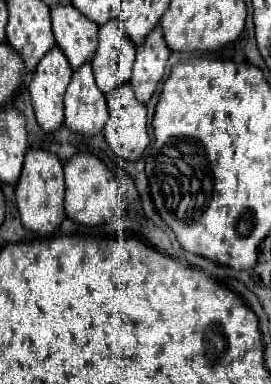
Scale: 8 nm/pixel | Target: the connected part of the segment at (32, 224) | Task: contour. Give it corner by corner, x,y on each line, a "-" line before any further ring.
28,148
22,174
16,182
16,204
18,204
18,212
20,212
20,220
22,220
24,228
32,230
40,236
54,234
64,218
62,202
64,202
62,162
52,152
46,152
40,148

